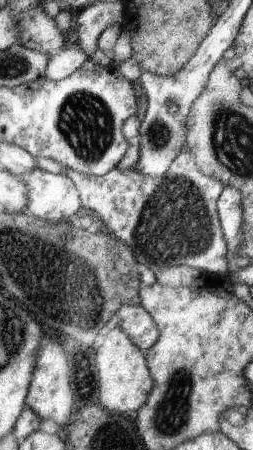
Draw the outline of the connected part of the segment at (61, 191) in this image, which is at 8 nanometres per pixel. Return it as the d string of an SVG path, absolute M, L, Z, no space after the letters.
M34 169L20 175L27 186L27 207L30 216L58 223L73 219L82 208L80 191L72 179L63 174L54 174L44 169Z

